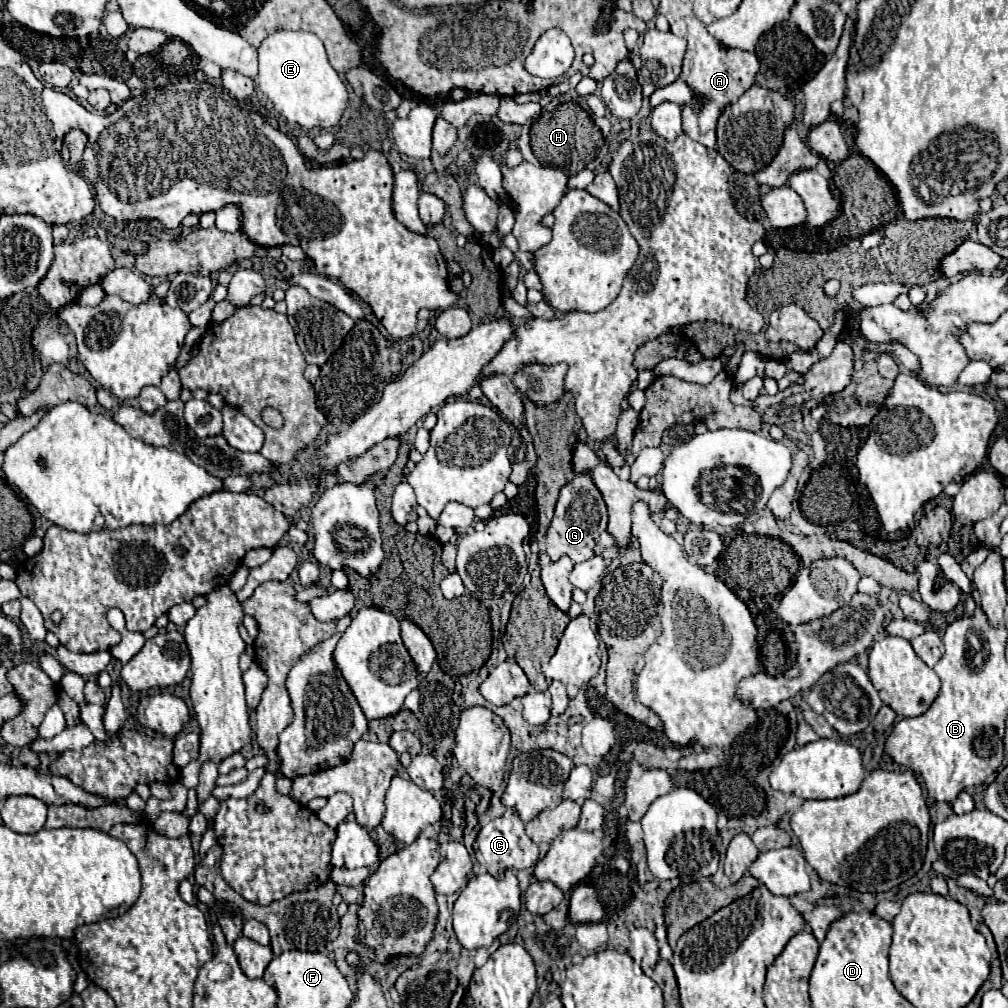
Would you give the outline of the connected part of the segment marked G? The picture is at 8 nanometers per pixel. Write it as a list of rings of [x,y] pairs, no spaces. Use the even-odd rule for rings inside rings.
[[[576,474],[572,482],[568,482],[560,490],[560,498],[556,504],[554,518],[550,522],[550,528],[546,532],[546,552],[552,562],[556,562],[562,556],[568,556],[574,564],[586,562],[594,556],[594,548],[600,540],[600,534],[606,530],[606,504],[594,486],[592,478],[588,474]]]

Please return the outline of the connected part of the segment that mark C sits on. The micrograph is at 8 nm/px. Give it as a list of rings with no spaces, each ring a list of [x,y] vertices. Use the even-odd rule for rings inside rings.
[[[518,814],[494,818],[492,822],[488,822],[480,830],[480,834],[474,842],[474,854],[476,854],[476,860],[480,864],[484,864],[488,868],[488,872],[498,880],[504,876],[504,872],[508,868],[522,870],[522,868],[530,868],[538,862],[538,846],[526,836],[524,822],[518,818]]]

